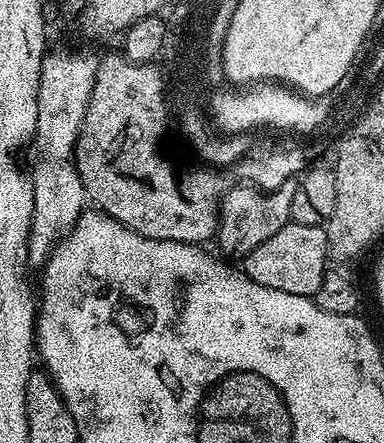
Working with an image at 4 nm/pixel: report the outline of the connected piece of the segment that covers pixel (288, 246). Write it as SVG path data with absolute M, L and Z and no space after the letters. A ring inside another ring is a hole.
M291 220L276 236L264 240L260 248L245 255L244 269L248 277L264 288L276 288L280 292L292 292L292 296L313 296L320 288L328 269L328 251L330 245L326 239L325 229L321 226L309 226Z

